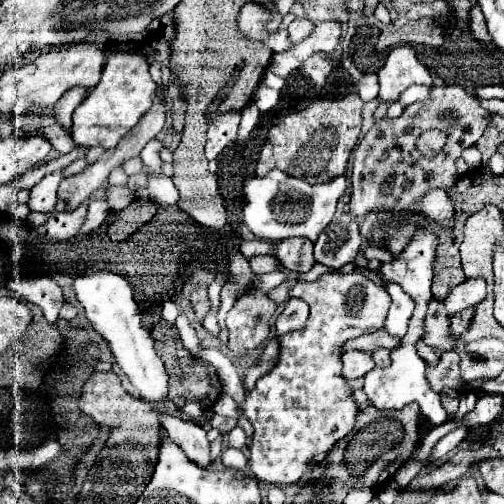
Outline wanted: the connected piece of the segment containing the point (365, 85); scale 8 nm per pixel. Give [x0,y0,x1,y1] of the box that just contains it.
[357,72,379,102]

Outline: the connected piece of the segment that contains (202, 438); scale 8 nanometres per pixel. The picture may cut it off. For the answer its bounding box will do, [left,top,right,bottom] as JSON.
[159,416,213,468]

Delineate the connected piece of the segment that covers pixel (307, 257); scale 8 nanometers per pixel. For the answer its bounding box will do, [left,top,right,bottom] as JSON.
[273,238,313,272]

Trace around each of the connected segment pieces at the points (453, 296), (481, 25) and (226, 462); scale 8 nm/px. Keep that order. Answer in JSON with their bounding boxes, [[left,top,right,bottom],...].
[[443,278,485,314],[469,4,491,42],[221,450,247,470]]

